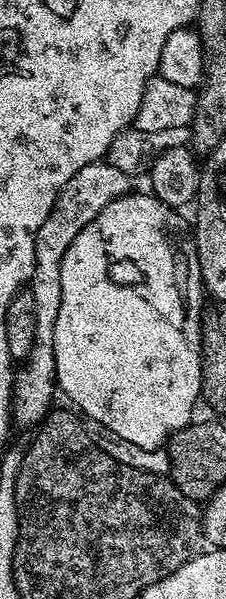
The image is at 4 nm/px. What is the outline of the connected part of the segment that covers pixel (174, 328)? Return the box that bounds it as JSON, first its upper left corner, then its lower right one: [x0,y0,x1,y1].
[53,192,207,450]

